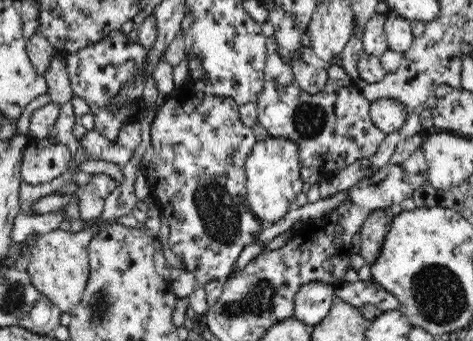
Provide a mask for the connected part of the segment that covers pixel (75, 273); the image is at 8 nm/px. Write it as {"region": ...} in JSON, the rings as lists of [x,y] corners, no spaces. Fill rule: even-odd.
{"region":[[[58,228],[37,235],[34,244],[28,248],[27,269],[32,284],[63,313],[80,304],[83,297],[90,274],[87,248],[93,235],[94,229],[70,232]]]}

